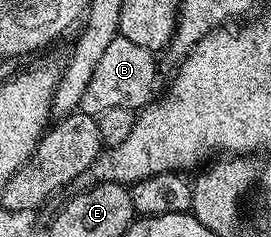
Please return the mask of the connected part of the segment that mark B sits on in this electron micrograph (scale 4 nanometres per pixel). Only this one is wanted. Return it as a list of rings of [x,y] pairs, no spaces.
[[[117,35],[103,50],[103,58],[99,58],[99,64],[95,66],[90,81],[87,82],[87,90],[83,90],[80,111],[89,116],[96,116],[98,112],[108,108],[140,110],[146,107],[154,99],[153,87],[157,84],[157,66],[153,60],[154,53]]]

